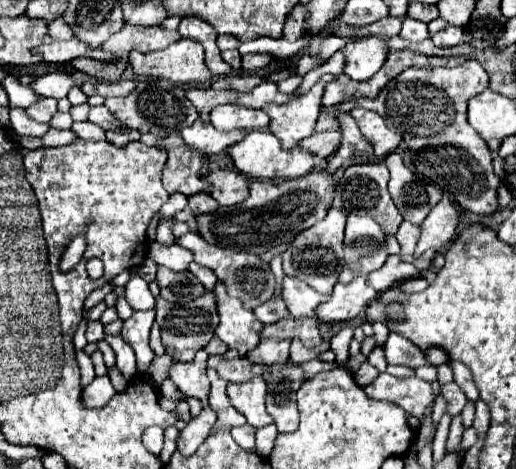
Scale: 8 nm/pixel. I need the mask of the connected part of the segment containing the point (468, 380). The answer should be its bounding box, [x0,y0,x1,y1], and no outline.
[448,360,478,402]

